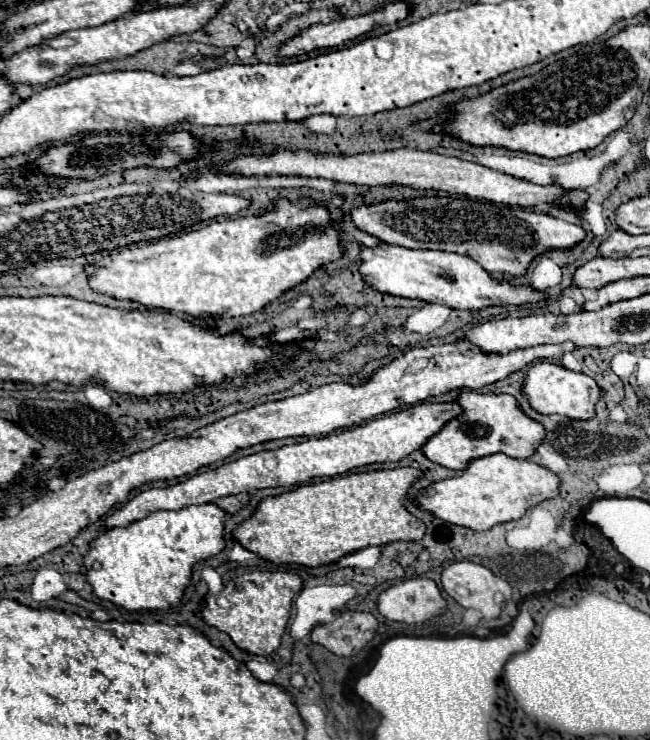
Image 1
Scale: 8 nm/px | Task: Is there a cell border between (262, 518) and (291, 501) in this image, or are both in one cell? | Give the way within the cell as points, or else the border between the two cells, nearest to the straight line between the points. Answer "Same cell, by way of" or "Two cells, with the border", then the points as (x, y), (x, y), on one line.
Same cell, by way of (277, 510)

